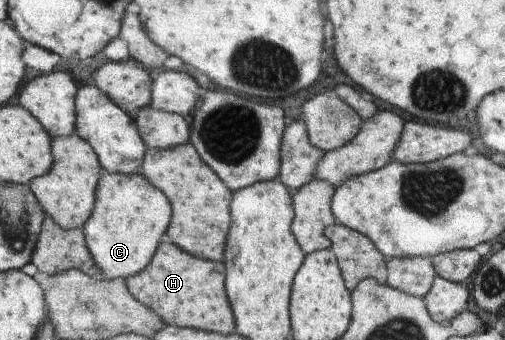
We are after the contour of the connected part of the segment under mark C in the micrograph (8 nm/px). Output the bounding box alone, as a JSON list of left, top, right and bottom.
[82,169,170,280]

